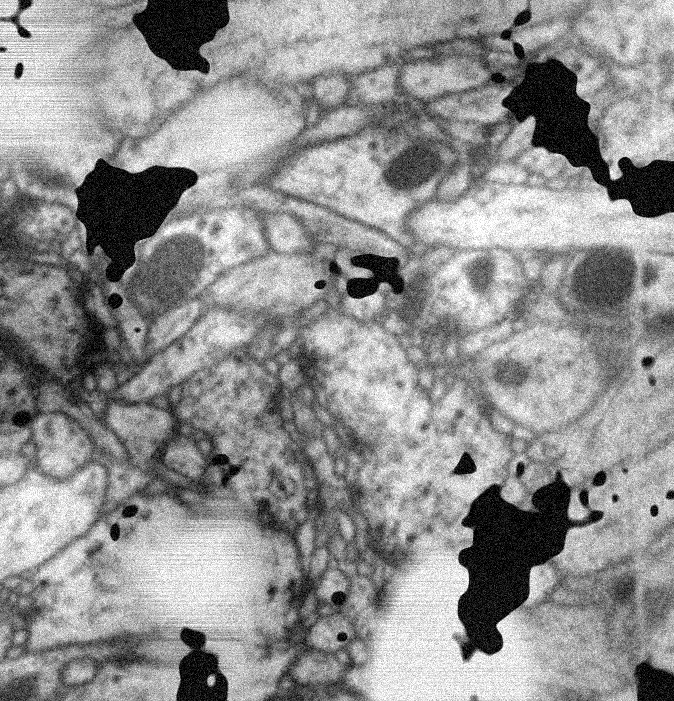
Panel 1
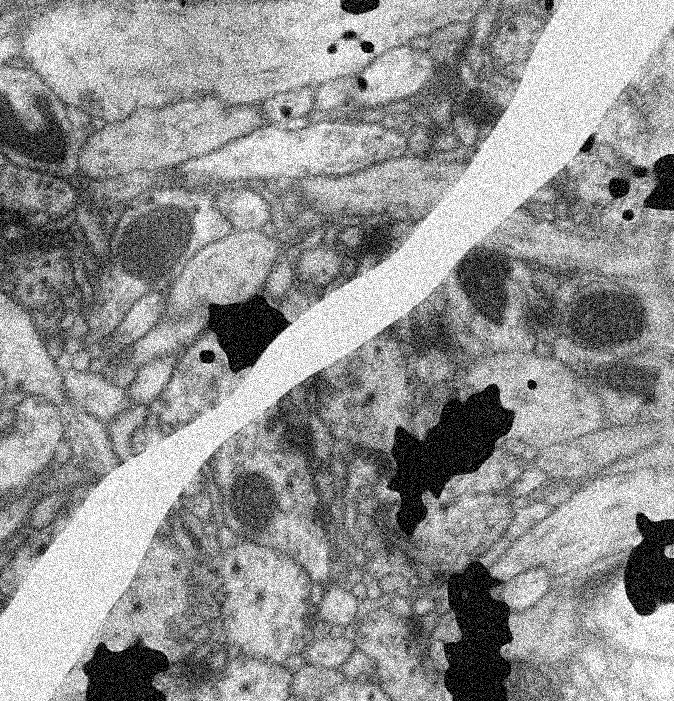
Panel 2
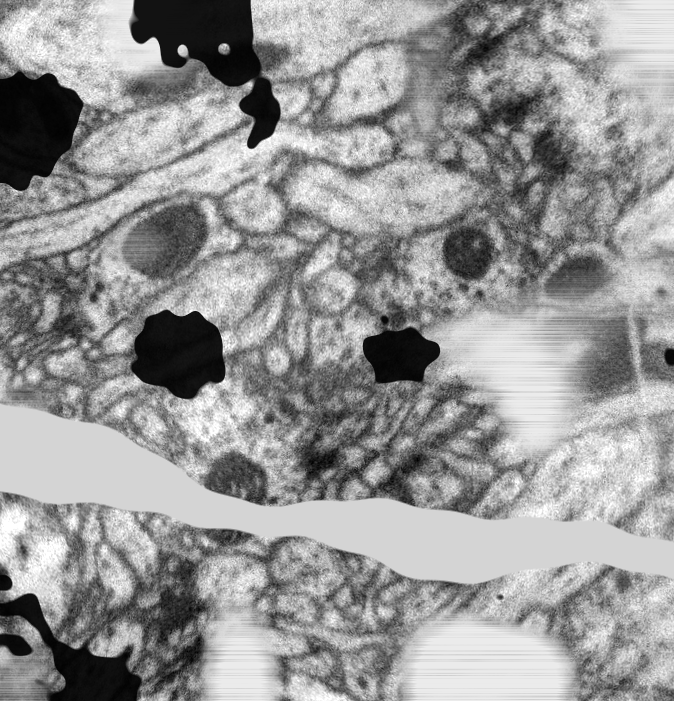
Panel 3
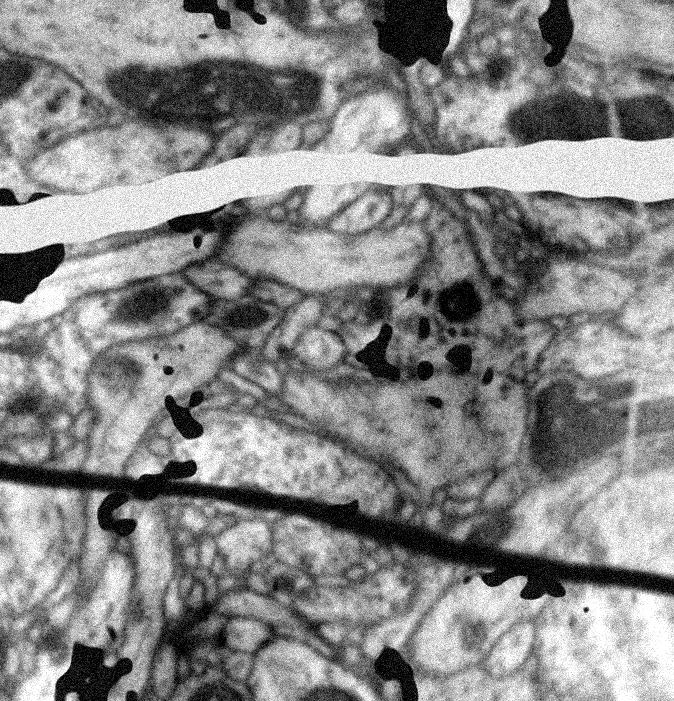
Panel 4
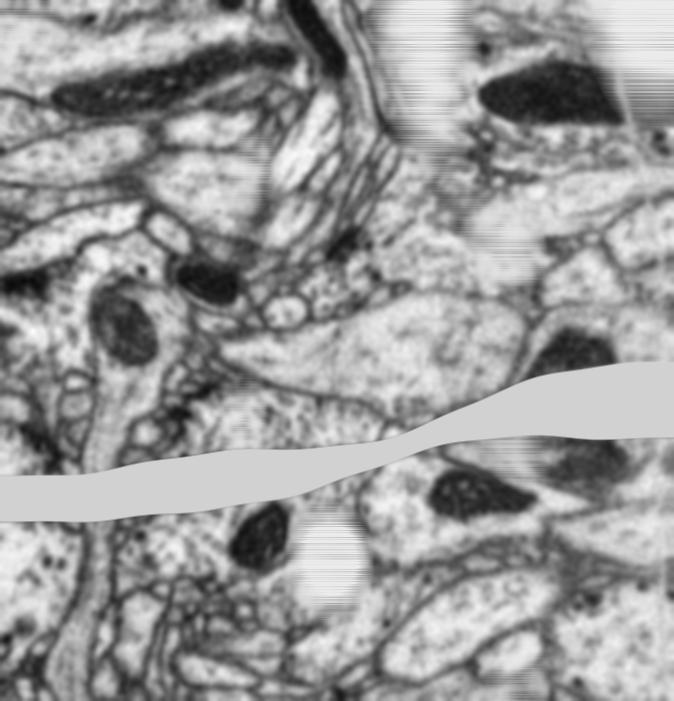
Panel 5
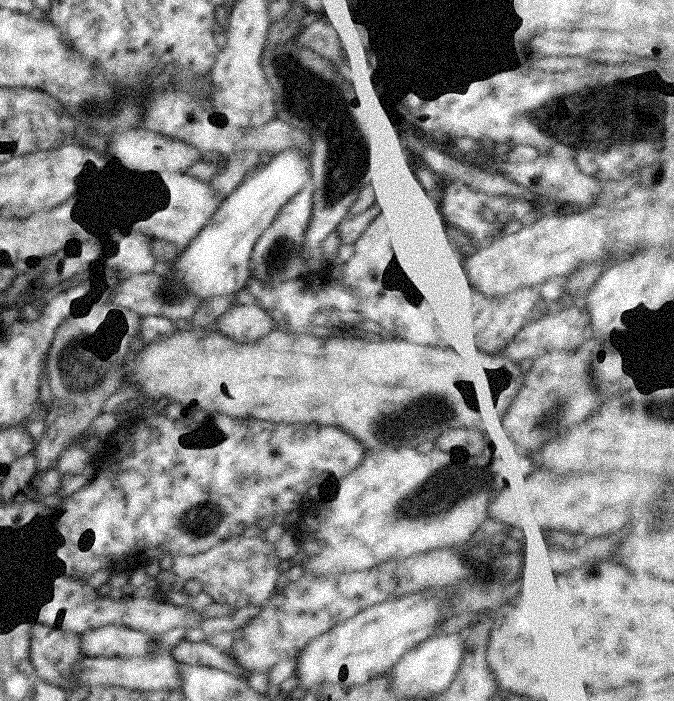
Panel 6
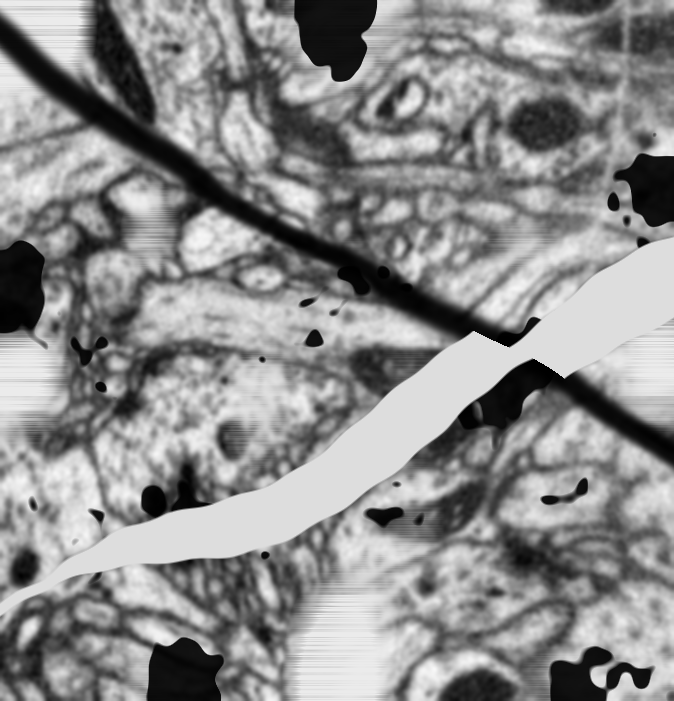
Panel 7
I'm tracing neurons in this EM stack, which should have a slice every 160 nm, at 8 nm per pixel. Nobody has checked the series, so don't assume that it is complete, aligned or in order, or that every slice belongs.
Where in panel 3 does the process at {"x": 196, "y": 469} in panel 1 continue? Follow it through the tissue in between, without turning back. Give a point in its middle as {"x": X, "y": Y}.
{"x": 149, "y": 423}

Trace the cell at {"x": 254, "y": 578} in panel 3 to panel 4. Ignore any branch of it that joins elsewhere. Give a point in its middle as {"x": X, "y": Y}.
{"x": 246, "y": 543}

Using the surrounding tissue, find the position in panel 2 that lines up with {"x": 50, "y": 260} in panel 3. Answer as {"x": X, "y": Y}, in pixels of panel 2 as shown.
{"x": 43, "y": 270}

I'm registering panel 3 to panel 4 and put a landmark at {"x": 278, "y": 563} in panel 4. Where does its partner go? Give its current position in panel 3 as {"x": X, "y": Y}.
{"x": 260, "y": 594}

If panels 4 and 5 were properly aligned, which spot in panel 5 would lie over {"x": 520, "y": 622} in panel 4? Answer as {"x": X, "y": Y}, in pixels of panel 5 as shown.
{"x": 536, "y": 622}

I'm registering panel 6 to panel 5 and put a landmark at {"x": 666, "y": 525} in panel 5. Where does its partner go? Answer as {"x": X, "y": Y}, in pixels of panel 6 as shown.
{"x": 644, "y": 491}

